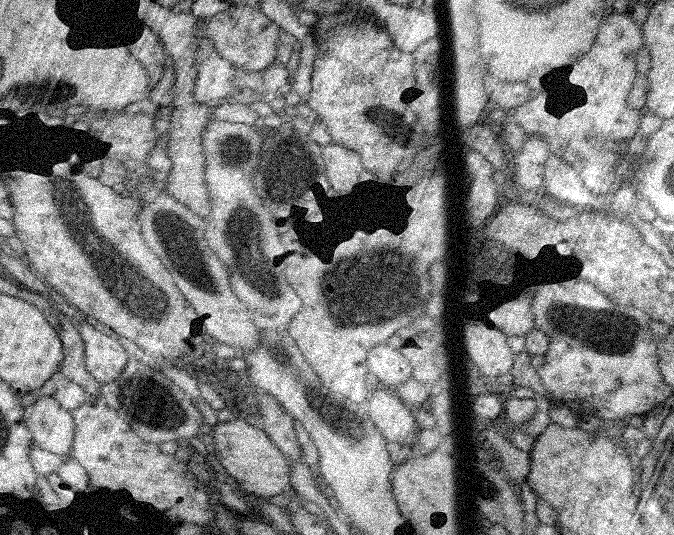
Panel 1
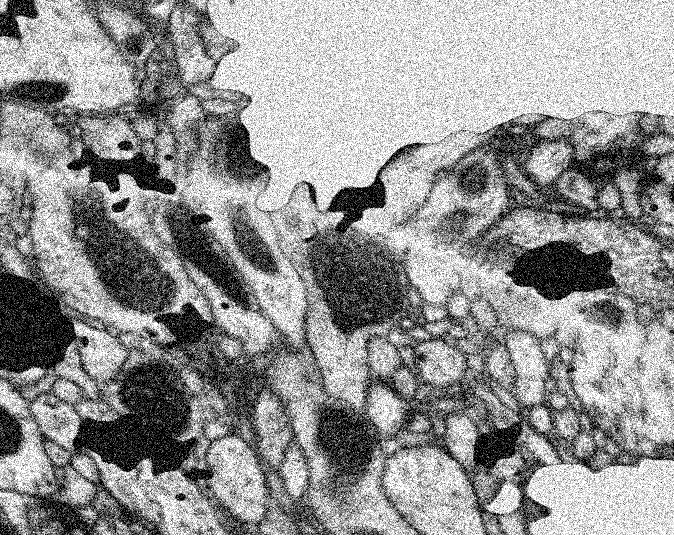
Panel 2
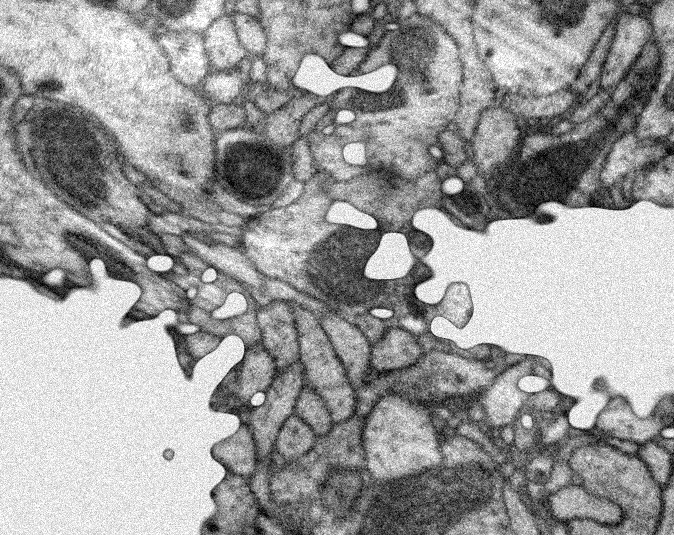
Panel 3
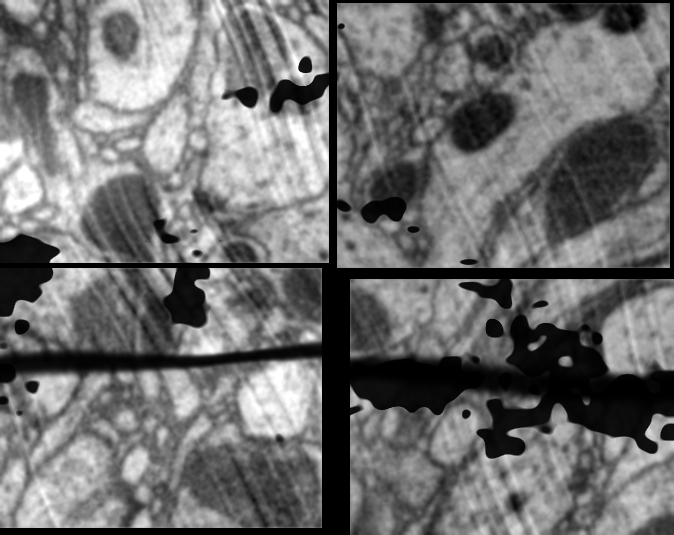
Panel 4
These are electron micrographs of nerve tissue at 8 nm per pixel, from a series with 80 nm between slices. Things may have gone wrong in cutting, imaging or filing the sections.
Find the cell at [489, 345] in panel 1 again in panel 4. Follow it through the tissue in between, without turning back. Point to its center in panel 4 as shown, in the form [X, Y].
[183, 392]

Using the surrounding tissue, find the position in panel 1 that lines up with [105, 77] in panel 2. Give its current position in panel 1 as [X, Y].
[116, 79]

